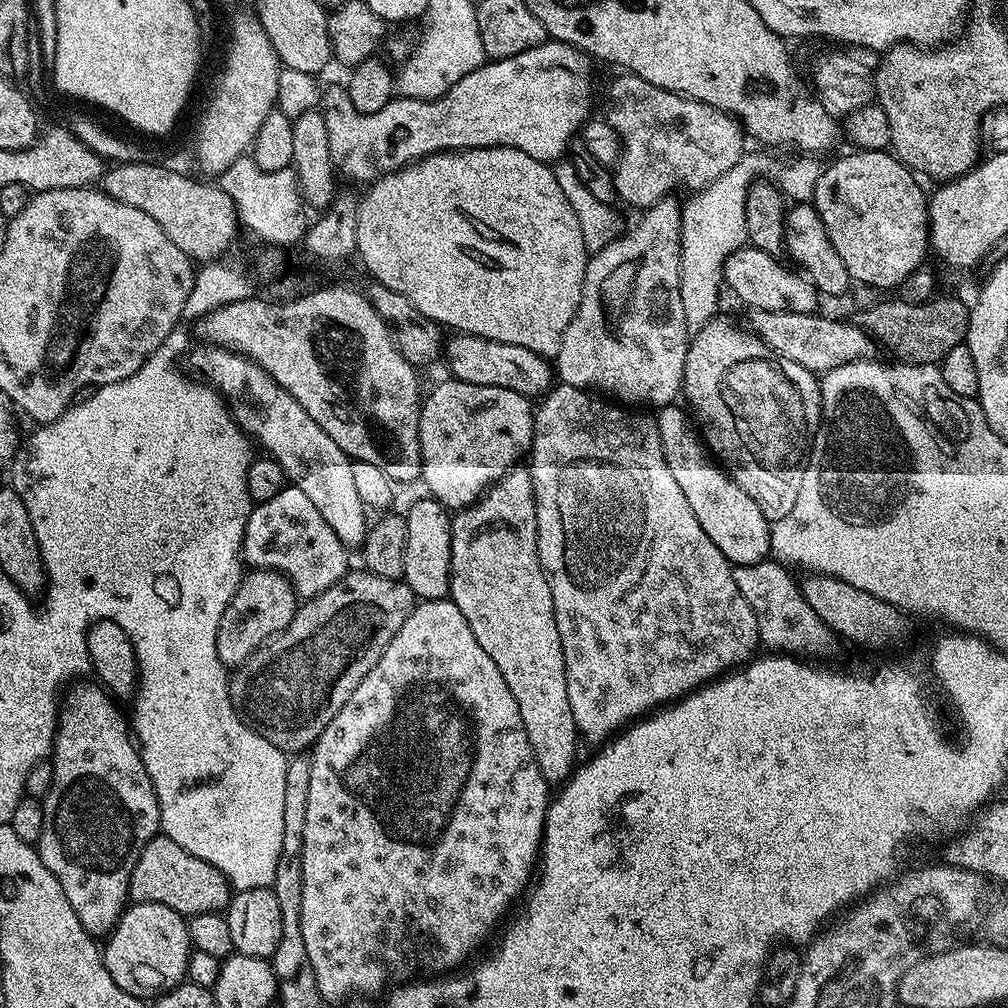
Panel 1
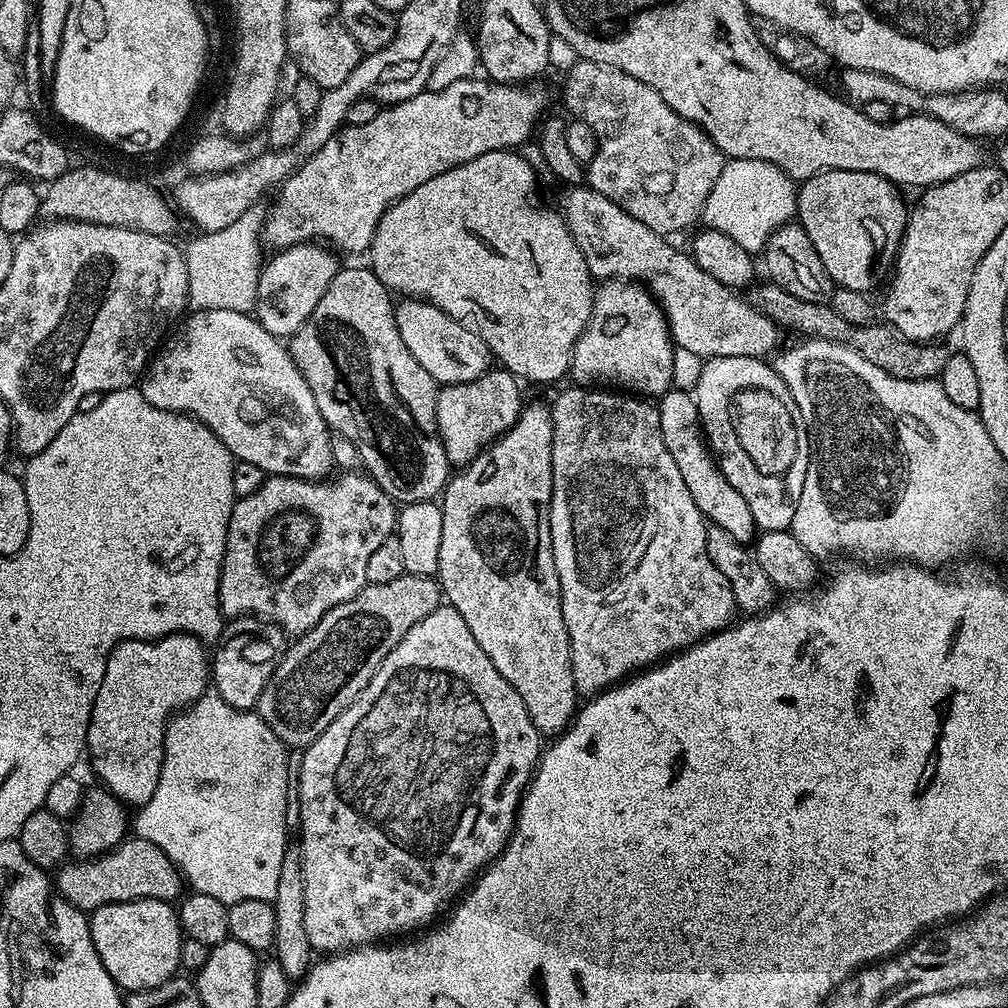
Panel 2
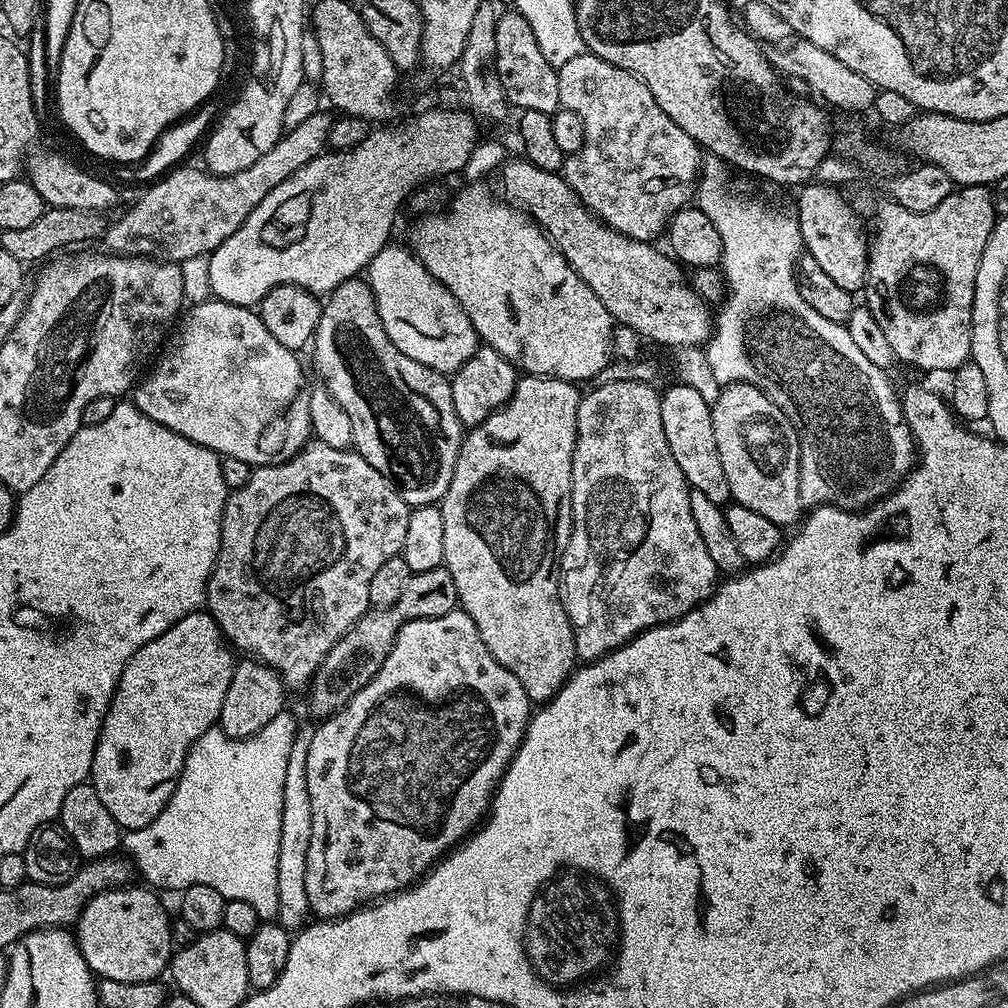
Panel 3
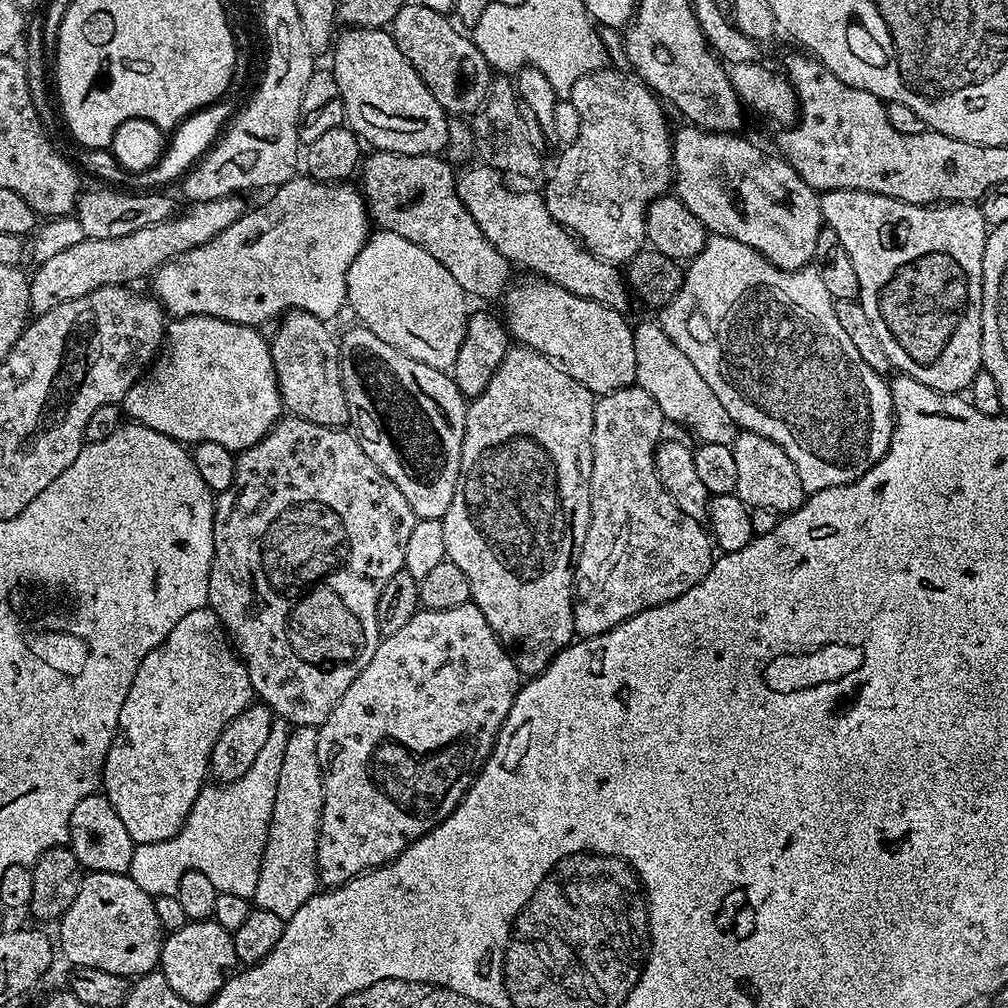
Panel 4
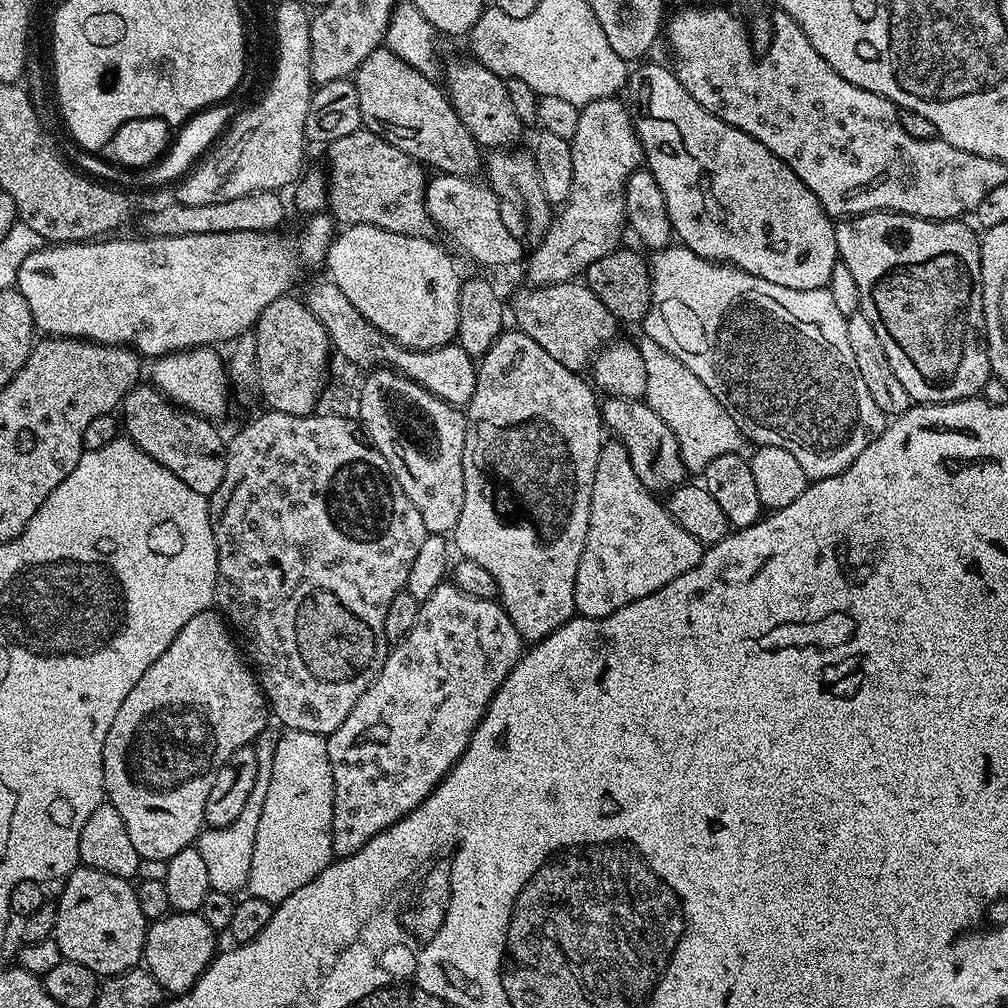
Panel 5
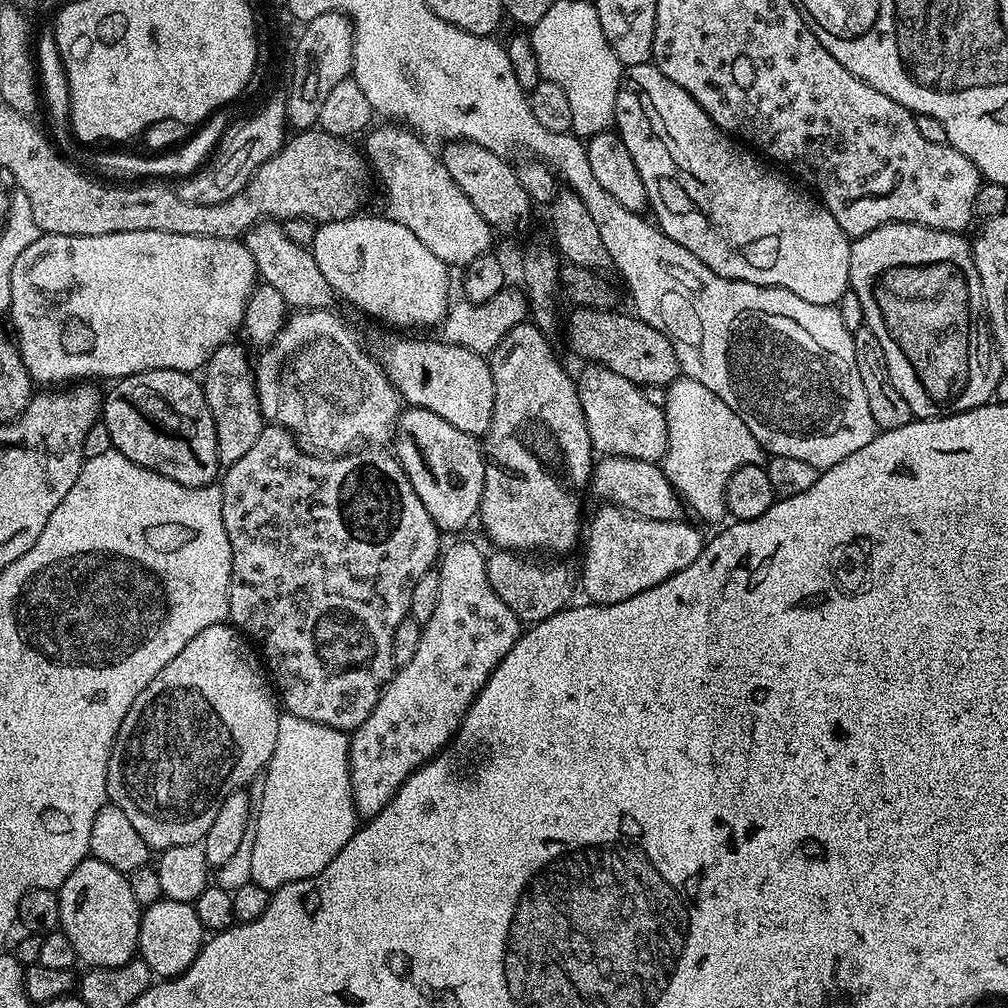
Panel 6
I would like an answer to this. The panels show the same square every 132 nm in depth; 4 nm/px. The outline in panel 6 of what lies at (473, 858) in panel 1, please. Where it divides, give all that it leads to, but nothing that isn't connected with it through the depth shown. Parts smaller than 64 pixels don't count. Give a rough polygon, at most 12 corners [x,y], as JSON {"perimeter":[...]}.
{"perimeter":[[479,546],[351,733],[357,817],[451,742],[522,634]]}

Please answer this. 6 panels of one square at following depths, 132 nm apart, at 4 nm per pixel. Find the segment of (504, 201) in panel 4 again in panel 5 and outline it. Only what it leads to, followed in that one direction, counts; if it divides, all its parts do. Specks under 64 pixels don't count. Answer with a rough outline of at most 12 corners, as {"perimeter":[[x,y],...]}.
{"perimeter":[[433,175],[430,218],[470,259],[519,265],[495,194],[467,176]]}

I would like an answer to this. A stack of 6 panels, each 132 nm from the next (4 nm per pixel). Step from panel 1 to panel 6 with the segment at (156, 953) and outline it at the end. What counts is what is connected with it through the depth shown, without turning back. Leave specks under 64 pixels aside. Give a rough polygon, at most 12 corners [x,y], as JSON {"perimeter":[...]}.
{"perimeter":[[83,860],[58,890],[60,928],[85,965],[140,947],[125,873]]}

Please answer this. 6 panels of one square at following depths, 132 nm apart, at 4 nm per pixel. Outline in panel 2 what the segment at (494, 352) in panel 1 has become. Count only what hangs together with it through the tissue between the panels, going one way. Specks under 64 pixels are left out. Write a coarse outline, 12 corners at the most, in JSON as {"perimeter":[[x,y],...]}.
{"perimeter":[[404,298],[398,334],[437,385],[489,371],[486,342],[438,306]]}

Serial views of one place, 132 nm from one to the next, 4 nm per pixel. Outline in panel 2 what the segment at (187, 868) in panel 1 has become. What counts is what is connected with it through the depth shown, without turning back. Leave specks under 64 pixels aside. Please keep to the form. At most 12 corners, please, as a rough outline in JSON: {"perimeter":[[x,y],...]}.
{"perimeter":[[138,835],[65,863],[61,898],[85,914],[181,899],[180,871]]}

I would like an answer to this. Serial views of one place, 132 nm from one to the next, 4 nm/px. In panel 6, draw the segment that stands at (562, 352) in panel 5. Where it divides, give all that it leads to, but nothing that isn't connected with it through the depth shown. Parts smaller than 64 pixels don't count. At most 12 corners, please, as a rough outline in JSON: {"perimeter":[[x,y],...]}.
{"perimeter":[[576,308],[568,348],[641,386],[681,375],[666,334],[635,314]]}

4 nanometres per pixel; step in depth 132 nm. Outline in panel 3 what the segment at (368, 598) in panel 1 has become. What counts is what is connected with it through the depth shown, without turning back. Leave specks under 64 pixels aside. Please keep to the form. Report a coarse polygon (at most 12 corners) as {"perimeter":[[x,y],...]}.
{"perimeter":[[446,567],[414,572],[394,606],[372,608],[307,685],[319,718],[378,674],[407,620],[457,607]]}

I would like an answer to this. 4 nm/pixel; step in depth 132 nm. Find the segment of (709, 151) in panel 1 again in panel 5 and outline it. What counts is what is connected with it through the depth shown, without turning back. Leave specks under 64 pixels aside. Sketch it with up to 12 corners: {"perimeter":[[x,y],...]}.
{"perimeter":[[620,98],[580,109],[574,183],[524,272],[561,284],[621,247],[644,148]]}

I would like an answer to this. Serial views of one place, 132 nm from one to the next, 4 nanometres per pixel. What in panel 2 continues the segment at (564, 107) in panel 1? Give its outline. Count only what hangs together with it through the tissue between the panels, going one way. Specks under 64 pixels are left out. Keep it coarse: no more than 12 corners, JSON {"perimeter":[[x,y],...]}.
{"perimeter":[[459,80],[348,124],[263,243],[367,253],[422,182],[533,139],[548,96]]}

